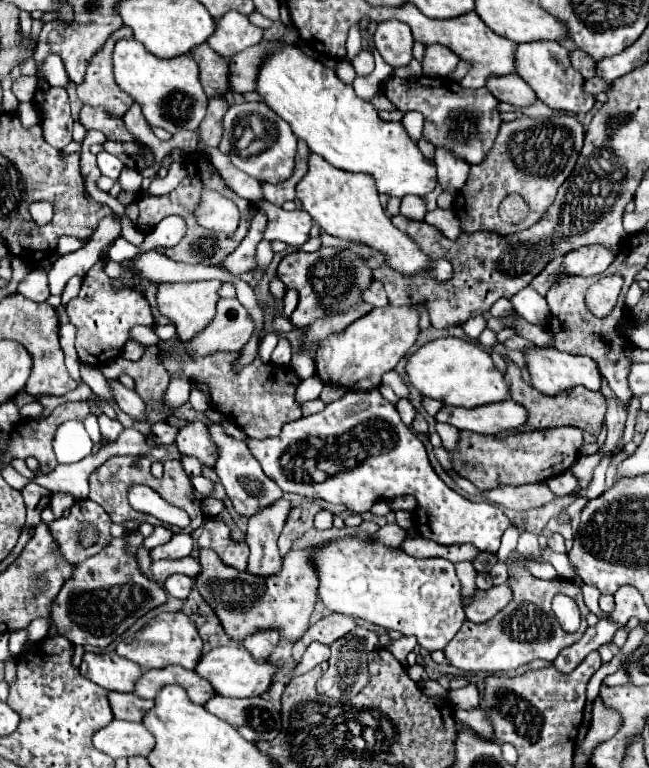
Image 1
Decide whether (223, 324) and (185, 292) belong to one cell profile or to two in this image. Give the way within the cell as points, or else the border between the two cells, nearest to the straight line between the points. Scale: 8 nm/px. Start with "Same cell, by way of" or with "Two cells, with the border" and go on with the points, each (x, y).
Two cells, with the border (183, 347), (186, 347), (194, 337), (198, 336), (199, 332), (206, 329), (215, 319), (217, 304), (221, 298)

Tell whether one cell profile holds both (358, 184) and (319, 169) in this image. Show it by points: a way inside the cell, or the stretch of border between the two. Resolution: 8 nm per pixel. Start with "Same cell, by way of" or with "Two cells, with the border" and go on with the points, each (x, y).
Same cell, by way of (339, 177)

